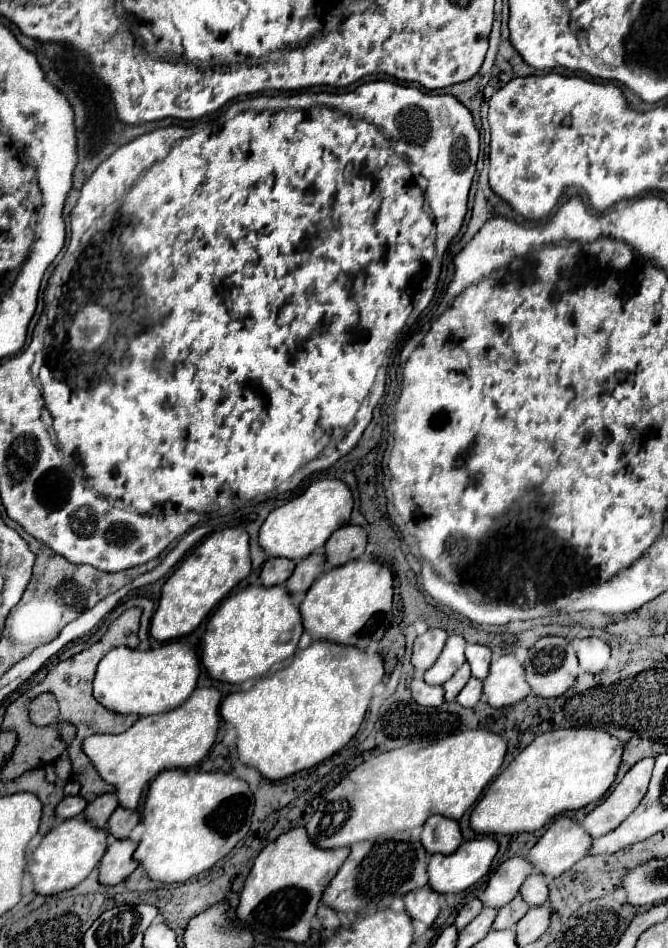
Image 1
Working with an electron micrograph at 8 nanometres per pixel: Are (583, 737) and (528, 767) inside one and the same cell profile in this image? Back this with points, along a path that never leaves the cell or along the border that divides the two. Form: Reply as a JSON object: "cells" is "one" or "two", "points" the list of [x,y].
{"cells":"one","points":[[554,761]]}

